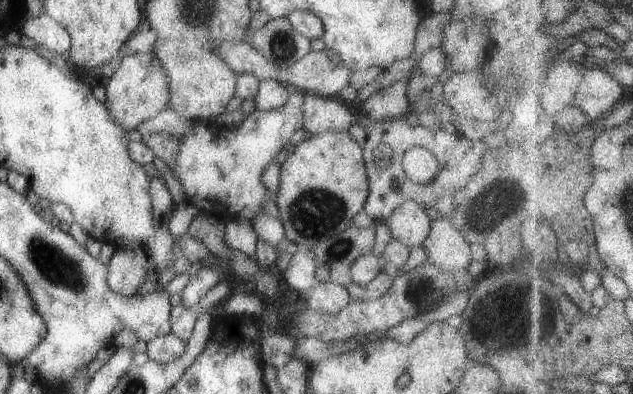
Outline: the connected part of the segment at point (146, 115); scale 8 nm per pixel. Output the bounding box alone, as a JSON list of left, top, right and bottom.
[104,53,169,132]

